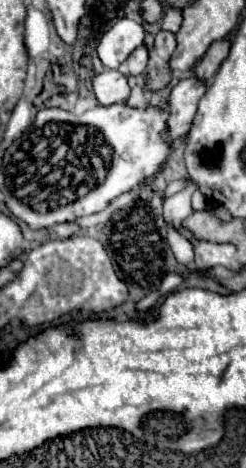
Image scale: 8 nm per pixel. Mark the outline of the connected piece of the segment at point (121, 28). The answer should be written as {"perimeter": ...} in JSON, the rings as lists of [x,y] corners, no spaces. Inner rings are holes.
{"perimeter":[[[125,17],[103,35],[97,51],[105,67],[117,69],[139,45],[143,45],[143,25]]]}

